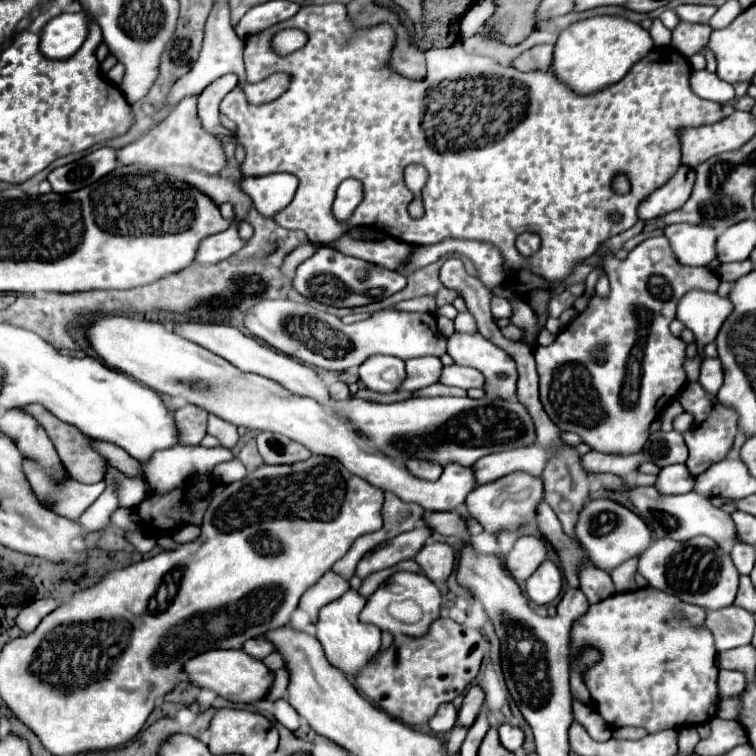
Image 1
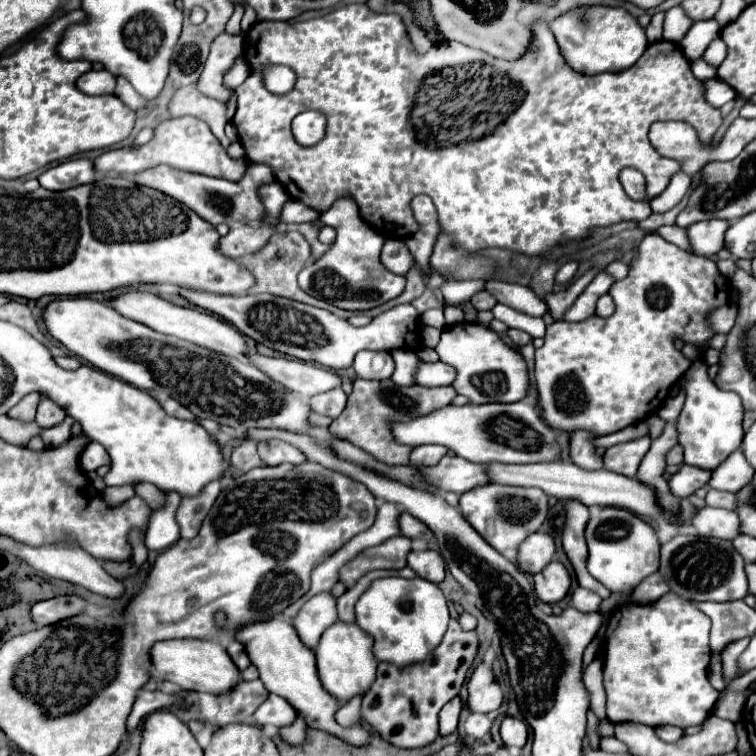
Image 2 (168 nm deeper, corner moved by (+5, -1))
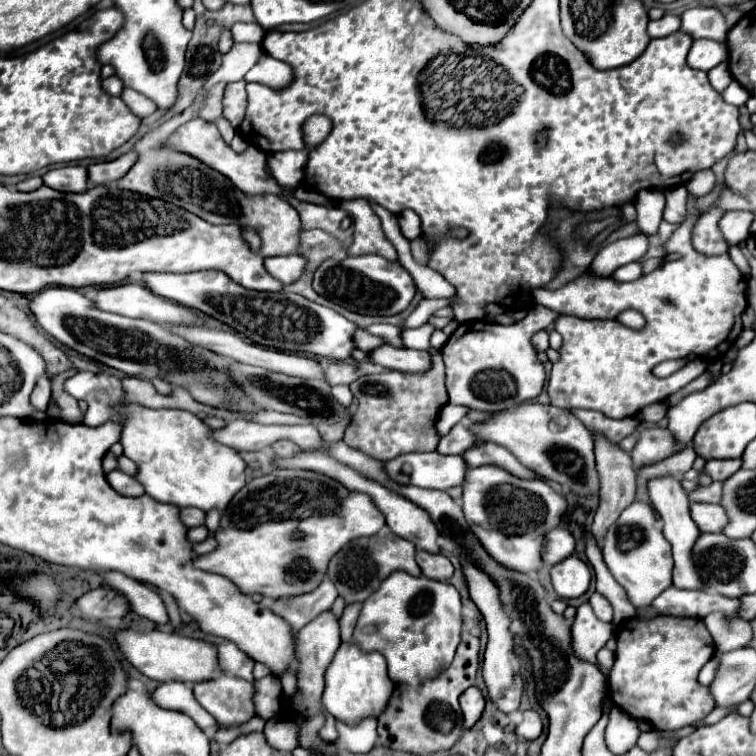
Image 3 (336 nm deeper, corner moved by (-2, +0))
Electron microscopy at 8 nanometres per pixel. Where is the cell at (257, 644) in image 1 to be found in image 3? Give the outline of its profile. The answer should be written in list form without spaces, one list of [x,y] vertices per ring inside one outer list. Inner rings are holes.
[[[233,642],[219,646],[219,666],[227,674],[233,674],[233,676],[239,676],[245,680],[253,680],[253,674],[251,674],[253,664],[255,664],[255,660],[249,658],[245,652],[241,652]]]

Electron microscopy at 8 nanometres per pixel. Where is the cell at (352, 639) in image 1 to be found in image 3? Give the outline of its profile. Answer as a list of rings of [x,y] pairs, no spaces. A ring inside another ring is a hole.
[[[341,642],[331,664],[325,670],[325,692],[321,696],[323,708],[337,720],[357,724],[365,716],[377,718],[387,706],[395,684],[387,674],[387,662],[379,652],[359,652],[355,642]]]

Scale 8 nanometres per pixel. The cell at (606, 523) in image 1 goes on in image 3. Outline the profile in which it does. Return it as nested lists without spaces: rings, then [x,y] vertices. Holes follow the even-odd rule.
[[[633,502],[627,506],[619,520],[609,526],[603,546],[603,562],[611,570],[613,578],[625,588],[629,602],[641,610],[651,606],[651,602],[671,586],[671,570],[673,570],[673,558],[671,558],[671,544],[661,534],[661,528],[657,526],[657,518],[651,506],[643,502]]]

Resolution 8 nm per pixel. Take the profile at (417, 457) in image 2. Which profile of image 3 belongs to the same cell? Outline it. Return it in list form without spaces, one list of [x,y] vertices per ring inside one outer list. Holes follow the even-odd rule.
[[[455,424],[447,436],[439,440],[437,452],[439,454],[463,454],[475,444],[471,432],[463,424]]]

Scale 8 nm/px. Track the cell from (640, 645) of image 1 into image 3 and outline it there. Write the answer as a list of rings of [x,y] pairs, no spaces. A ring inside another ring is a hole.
[[[661,614],[655,618],[631,618],[619,624],[615,636],[617,636],[615,666],[609,674],[609,696],[615,706],[619,706],[637,720],[647,720],[655,730],[663,732],[679,730],[687,724],[697,724],[715,708],[715,700],[711,698],[709,686],[697,682],[699,670],[715,654],[713,638],[703,620],[671,618]]]

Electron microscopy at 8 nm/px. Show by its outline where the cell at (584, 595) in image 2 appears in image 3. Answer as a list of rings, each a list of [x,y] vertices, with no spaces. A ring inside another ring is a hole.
[[[595,592],[589,599],[589,603],[593,608],[593,612],[599,620],[603,622],[611,622],[613,619],[613,609],[607,600],[597,592]],[[595,600],[599,600],[601,604],[597,604]]]

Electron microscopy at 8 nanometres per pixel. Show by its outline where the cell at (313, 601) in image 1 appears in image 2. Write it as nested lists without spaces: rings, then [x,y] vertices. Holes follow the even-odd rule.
[[[320,593],[304,603],[300,615],[294,619],[294,627],[302,643],[314,649],[322,637],[322,633],[334,625],[338,619],[336,613],[336,599],[330,593]]]

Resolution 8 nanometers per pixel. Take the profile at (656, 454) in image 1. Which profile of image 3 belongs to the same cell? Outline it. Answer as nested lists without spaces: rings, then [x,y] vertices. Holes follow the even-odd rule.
[[[689,446],[677,454],[661,460],[661,462],[642,468],[639,472],[645,482],[651,478],[663,476],[663,474],[671,474],[671,476],[679,478],[681,474],[685,474],[693,466],[693,462],[695,462],[695,450]]]

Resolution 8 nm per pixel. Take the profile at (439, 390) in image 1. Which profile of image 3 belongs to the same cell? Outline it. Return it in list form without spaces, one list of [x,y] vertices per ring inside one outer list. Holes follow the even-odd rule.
[[[439,350],[429,352],[433,366],[427,374],[399,374],[387,370],[375,376],[361,376],[349,388],[357,398],[357,410],[351,426],[347,426],[343,440],[377,460],[393,460],[409,452],[433,452],[439,442],[437,418],[441,408],[449,402],[445,390],[445,366]]]

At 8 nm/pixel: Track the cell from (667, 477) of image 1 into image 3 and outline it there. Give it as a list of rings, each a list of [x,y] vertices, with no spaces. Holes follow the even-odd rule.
[[[741,458],[737,460],[709,460],[703,468],[703,474],[709,474],[711,480],[727,480],[741,466]]]

